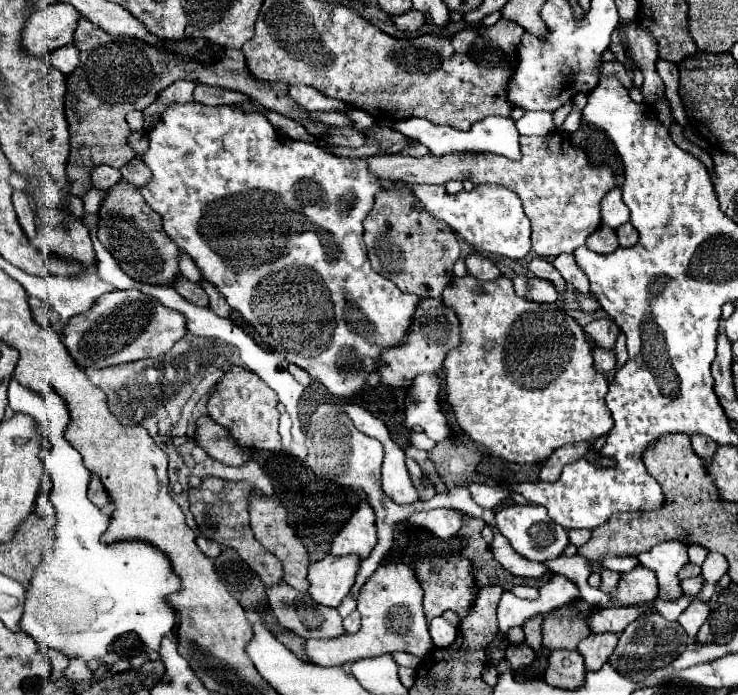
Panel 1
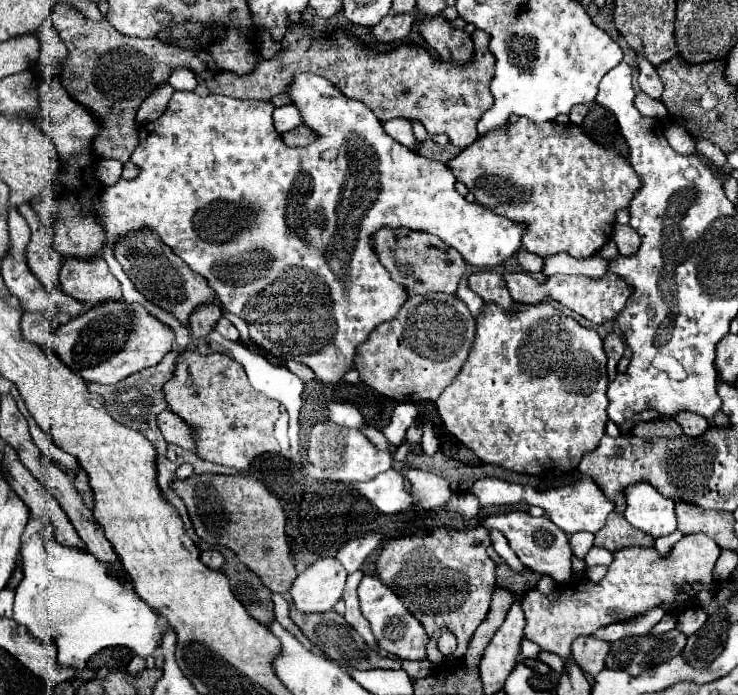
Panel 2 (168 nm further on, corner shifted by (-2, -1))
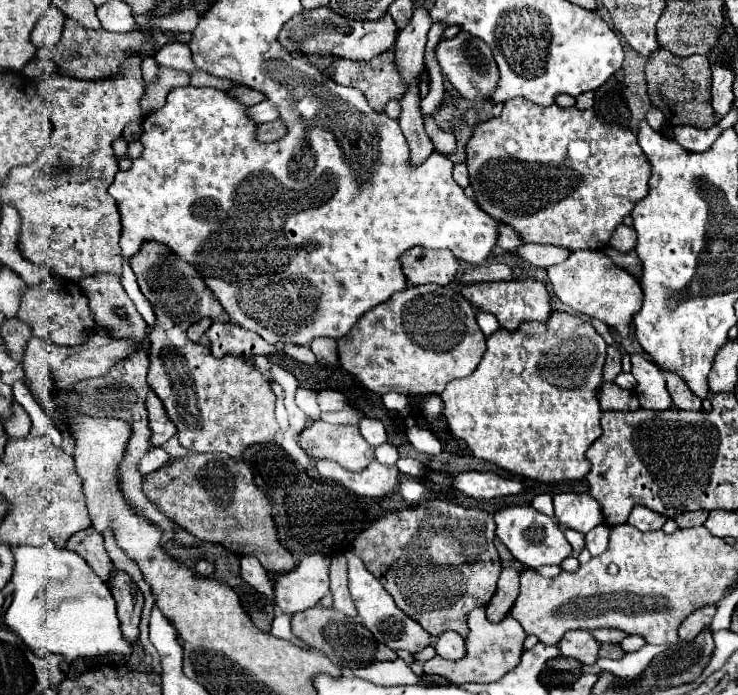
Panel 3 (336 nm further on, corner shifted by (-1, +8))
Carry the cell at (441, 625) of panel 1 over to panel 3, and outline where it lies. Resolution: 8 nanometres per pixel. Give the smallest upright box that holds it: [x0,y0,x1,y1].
[436,631,464,661]

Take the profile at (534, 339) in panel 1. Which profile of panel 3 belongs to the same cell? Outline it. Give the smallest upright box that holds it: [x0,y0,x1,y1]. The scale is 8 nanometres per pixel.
[440,311,606,481]

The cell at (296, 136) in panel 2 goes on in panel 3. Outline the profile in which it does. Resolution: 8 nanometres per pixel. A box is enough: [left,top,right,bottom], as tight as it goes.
[258,119,286,141]

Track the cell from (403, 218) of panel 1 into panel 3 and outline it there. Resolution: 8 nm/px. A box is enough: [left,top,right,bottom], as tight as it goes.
[400,247,458,285]

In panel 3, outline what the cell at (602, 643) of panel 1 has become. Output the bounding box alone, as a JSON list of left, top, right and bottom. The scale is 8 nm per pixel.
[558,631,600,665]

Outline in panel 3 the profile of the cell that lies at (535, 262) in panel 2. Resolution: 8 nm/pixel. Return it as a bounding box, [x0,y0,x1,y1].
[498,225,524,253]

